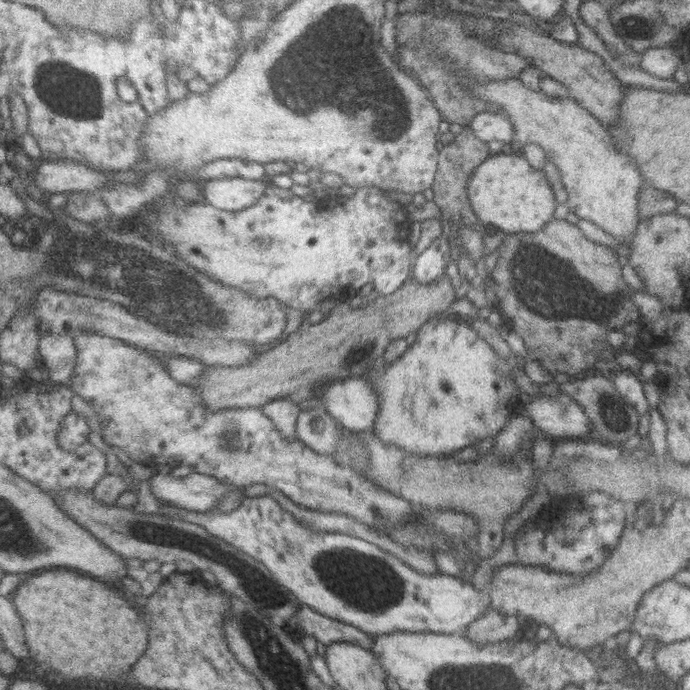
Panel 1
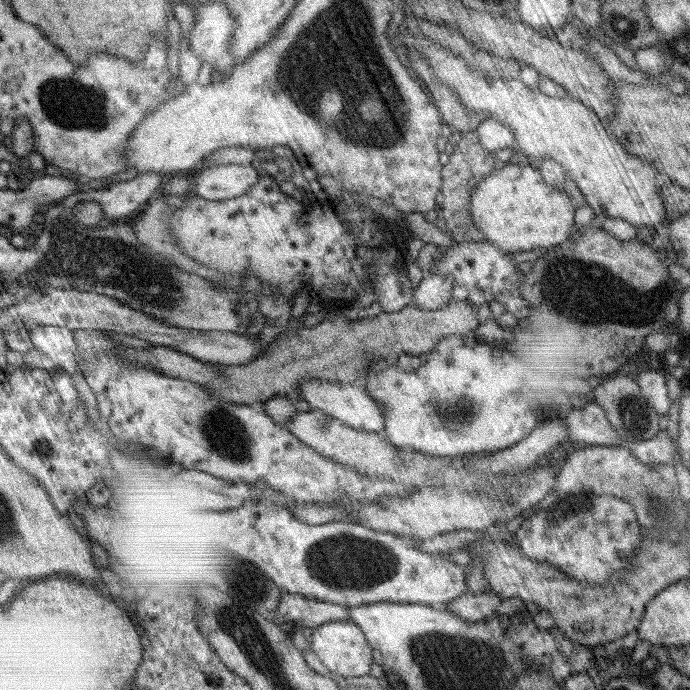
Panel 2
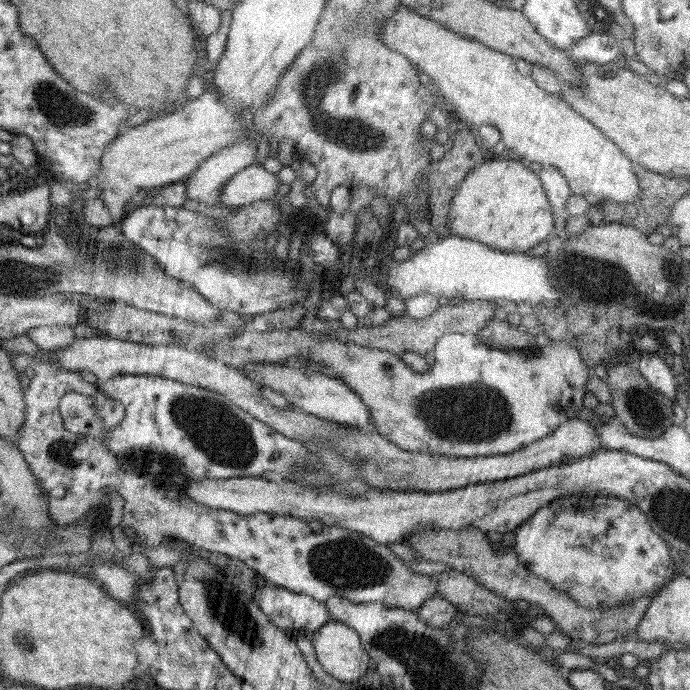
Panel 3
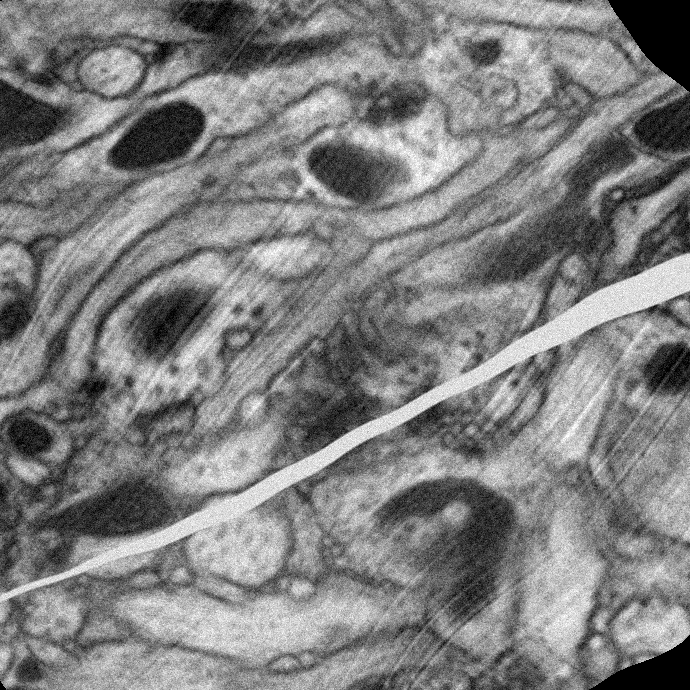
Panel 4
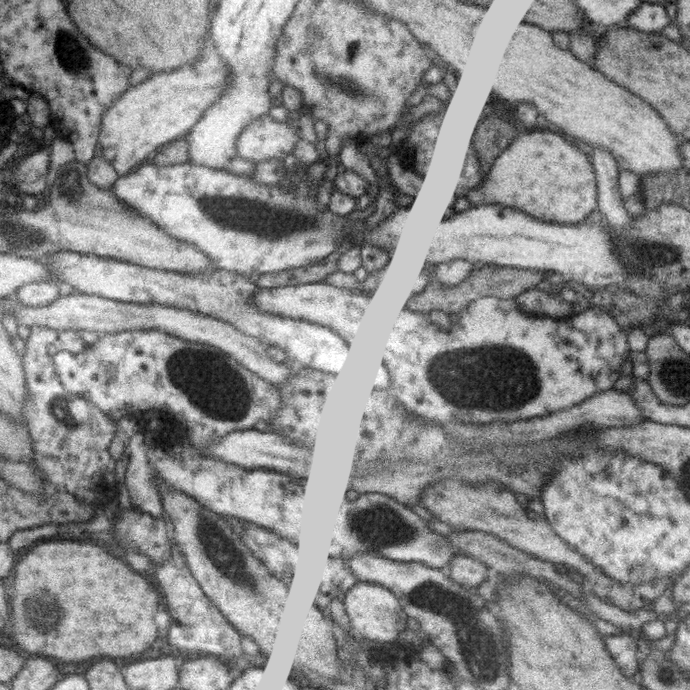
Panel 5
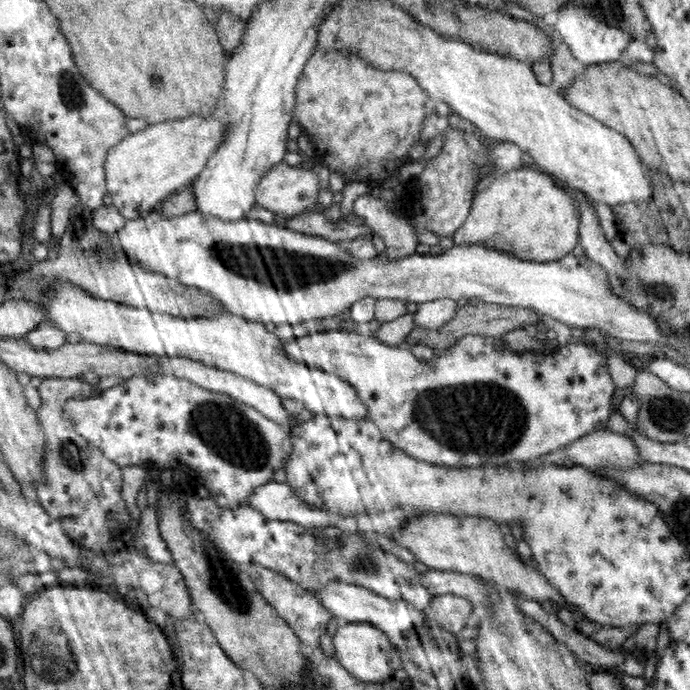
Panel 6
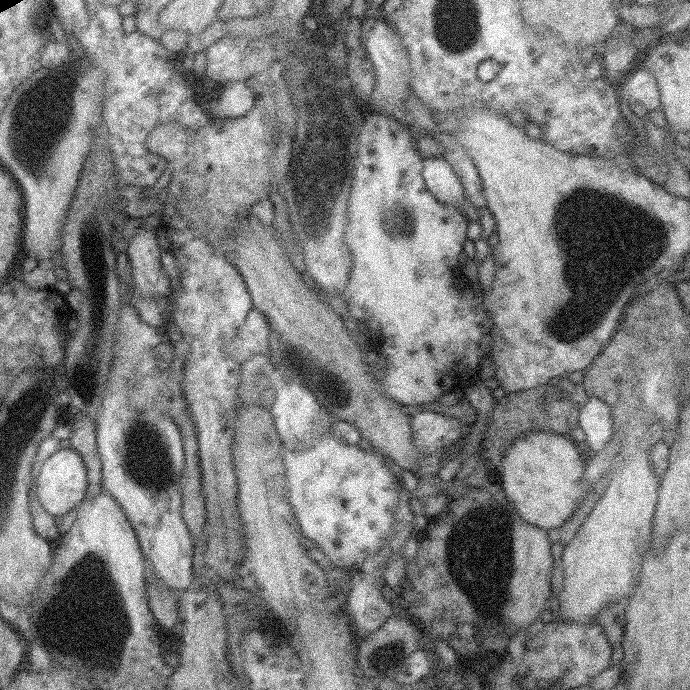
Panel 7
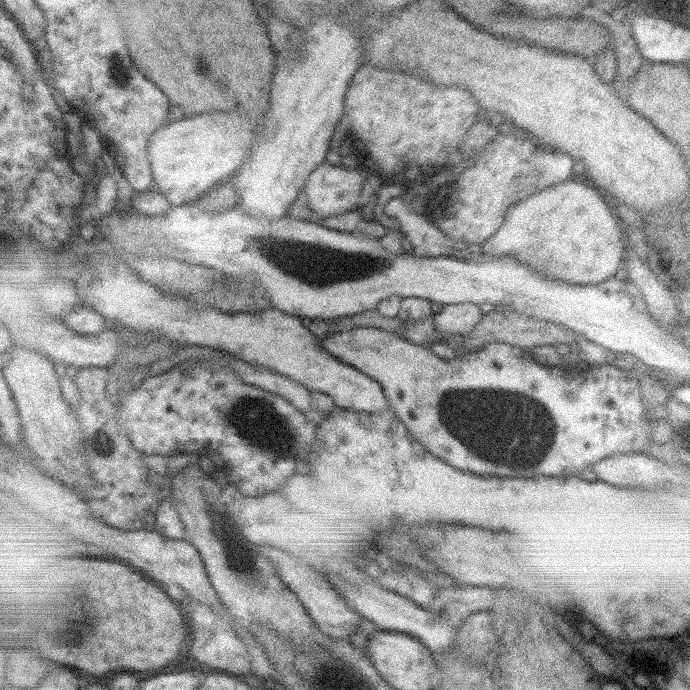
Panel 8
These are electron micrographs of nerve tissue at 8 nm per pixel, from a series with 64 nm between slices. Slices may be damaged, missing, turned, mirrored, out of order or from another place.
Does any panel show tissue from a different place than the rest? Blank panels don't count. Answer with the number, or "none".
none

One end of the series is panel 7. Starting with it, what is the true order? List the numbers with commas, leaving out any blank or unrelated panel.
7, 1, 2, 4, 3, 5, 6, 8

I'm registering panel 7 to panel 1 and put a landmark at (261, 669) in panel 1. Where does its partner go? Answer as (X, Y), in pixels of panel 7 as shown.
(10, 404)

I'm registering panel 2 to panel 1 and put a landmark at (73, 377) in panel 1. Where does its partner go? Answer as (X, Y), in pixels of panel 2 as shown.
(73, 364)

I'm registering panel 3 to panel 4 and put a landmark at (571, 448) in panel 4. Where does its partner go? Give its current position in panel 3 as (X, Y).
(210, 111)

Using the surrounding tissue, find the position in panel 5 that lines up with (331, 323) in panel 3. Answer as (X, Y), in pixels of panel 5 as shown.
(343, 277)

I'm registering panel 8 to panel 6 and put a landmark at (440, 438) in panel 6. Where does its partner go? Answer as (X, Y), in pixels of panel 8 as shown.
(470, 445)

